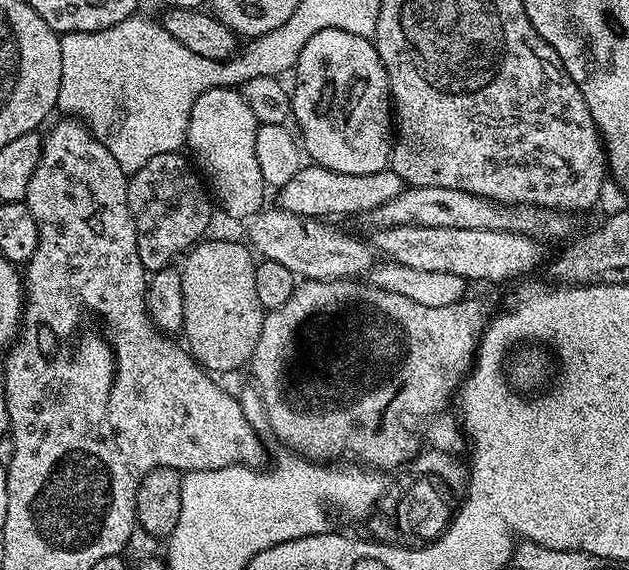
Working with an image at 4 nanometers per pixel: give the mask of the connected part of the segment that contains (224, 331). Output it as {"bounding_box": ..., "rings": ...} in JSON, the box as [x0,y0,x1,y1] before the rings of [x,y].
{"bounding_box":[181,239,265,374],"rings":[[[211,239],[194,245],[181,260],[181,336],[200,366],[212,374],[220,374],[235,372],[250,361],[257,338],[261,338],[265,310],[257,298],[257,260],[250,247],[235,240]]]}

